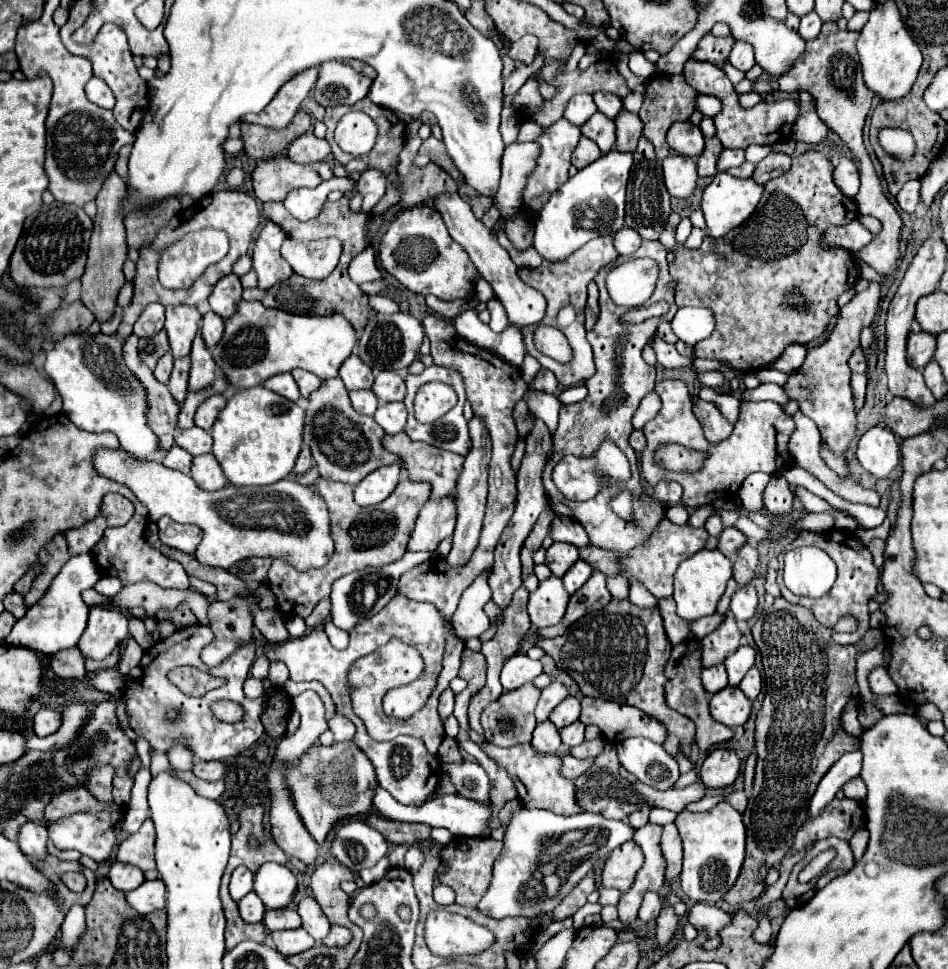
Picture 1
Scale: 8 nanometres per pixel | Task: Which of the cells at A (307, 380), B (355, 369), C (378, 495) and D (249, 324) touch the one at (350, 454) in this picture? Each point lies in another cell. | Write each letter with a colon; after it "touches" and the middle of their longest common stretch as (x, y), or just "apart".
A: touches (314, 391)
B: touches (343, 383)
C: touches (378, 468)
D: touches (330, 378)

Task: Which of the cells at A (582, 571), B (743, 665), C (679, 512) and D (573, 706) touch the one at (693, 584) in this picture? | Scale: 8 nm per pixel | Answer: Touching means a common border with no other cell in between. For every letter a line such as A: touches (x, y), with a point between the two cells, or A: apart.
A: apart
B: apart
C: apart
D: apart

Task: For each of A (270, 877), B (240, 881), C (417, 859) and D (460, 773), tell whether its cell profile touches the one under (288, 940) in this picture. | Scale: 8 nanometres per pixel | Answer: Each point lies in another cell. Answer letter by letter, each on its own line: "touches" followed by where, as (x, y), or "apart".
A: apart
B: apart
C: apart
D: apart

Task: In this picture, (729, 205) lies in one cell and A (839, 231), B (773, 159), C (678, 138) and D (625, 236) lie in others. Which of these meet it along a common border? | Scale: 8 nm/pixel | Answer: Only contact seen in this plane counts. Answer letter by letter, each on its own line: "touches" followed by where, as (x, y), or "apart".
A: apart
B: touches (756, 182)
C: apart
D: apart

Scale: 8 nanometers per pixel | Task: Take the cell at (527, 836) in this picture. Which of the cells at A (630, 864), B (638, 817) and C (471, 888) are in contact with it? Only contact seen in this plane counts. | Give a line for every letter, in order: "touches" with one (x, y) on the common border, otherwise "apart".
A: touches (615, 848)
B: touches (631, 825)
C: touches (491, 873)

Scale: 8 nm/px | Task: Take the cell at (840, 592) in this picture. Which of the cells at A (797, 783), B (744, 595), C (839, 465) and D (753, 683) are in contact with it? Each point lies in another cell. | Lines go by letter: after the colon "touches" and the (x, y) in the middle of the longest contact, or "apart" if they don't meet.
A: touches (807, 609)
B: apart
C: apart
D: apart

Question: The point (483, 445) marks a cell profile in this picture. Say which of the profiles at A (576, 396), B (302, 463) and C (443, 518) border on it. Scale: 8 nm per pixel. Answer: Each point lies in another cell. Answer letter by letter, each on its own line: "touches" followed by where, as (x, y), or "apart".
A: apart
B: apart
C: touches (456, 513)

